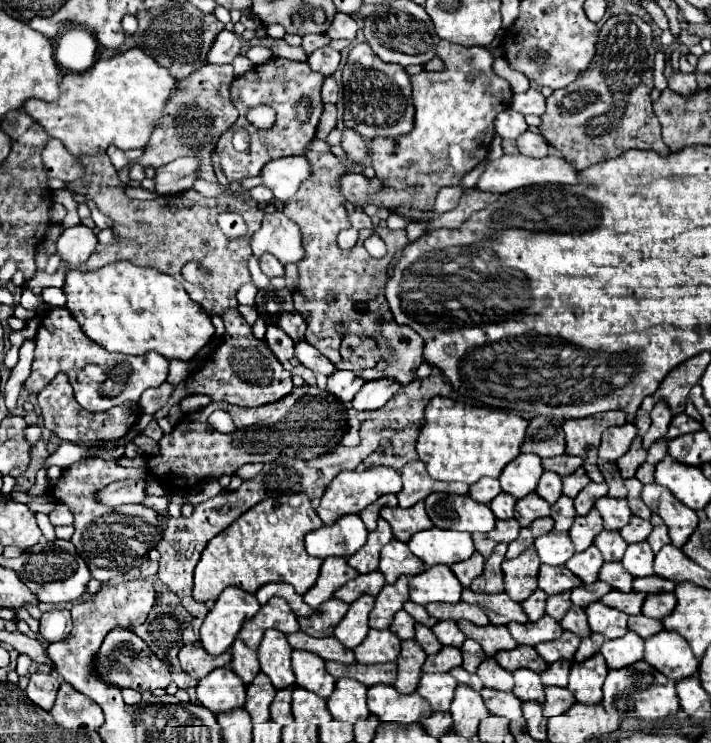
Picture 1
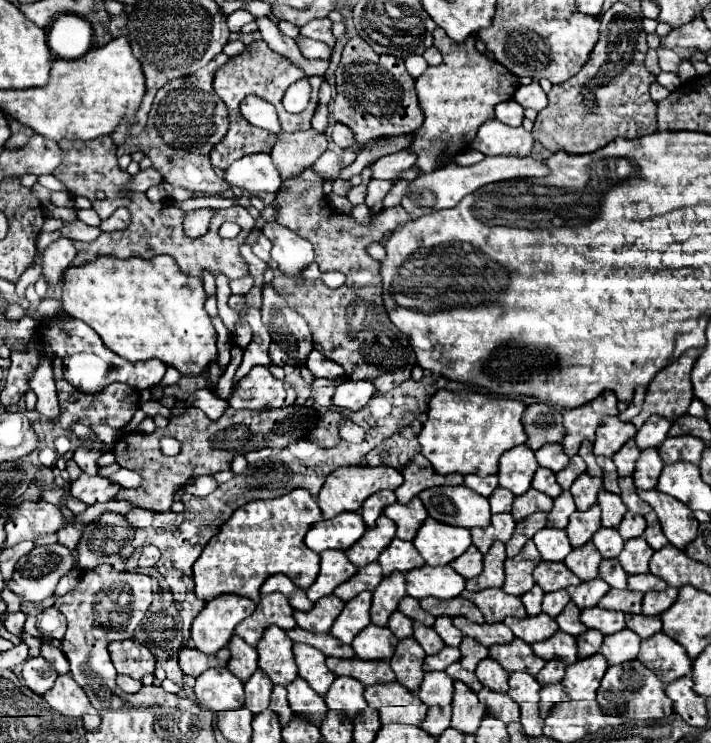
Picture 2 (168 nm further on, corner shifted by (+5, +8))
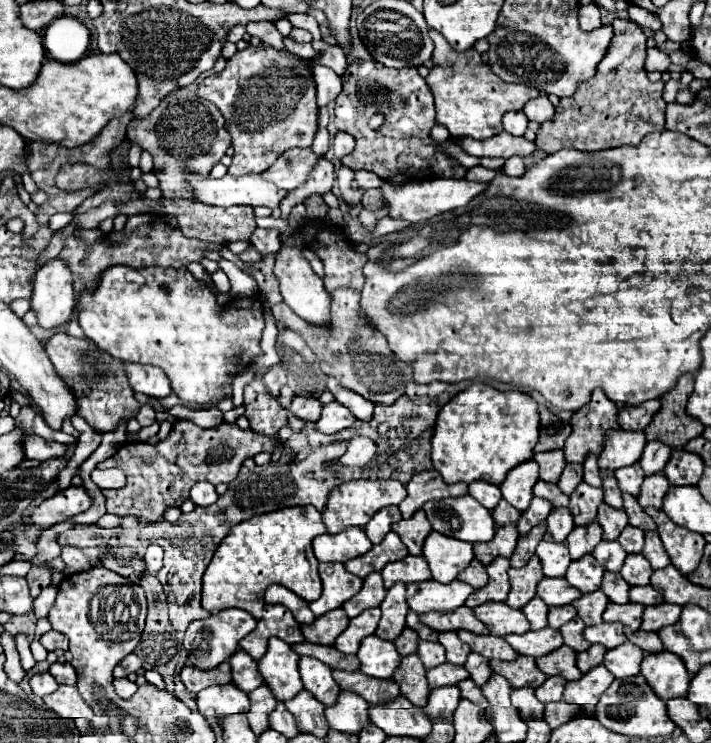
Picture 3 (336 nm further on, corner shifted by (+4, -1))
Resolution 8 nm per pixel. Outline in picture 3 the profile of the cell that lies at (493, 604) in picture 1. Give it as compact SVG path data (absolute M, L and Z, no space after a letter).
M486 602L484 606L476 606L474 614L494 636L506 636L512 632L524 634L530 630L530 624L526 622L522 610L510 608L506 602Z

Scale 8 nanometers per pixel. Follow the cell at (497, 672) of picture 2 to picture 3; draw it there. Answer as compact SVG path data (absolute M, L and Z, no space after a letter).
M492 674L490 680L482 686L482 692L484 692L484 698L492 706L510 706L512 686L510 686L510 682L506 678L502 678L498 674Z

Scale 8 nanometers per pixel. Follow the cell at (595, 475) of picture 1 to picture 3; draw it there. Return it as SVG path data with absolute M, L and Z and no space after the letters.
M586 454L584 460L584 482L590 486L602 486L600 480L600 468L598 468L598 456L596 454Z

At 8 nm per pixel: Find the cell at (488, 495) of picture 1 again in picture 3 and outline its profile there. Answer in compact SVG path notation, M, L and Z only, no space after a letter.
M476 480L476 482L470 484L470 496L474 496L488 510L492 510L500 502L500 498L502 498L500 488L494 486L494 484L488 484L484 480Z

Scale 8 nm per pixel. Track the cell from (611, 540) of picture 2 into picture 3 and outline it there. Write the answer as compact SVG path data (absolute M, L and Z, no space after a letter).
M612 540L612 542L600 542L594 548L594 558L600 562L600 566L608 572L618 572L622 568L622 562L626 558L626 552L622 550L620 542Z

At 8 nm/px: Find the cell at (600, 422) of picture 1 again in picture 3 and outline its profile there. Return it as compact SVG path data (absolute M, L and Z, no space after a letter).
M594 390L592 400L570 418L572 434L566 440L564 454L568 462L584 462L586 452L600 454L608 430L618 430L618 408L602 390Z

